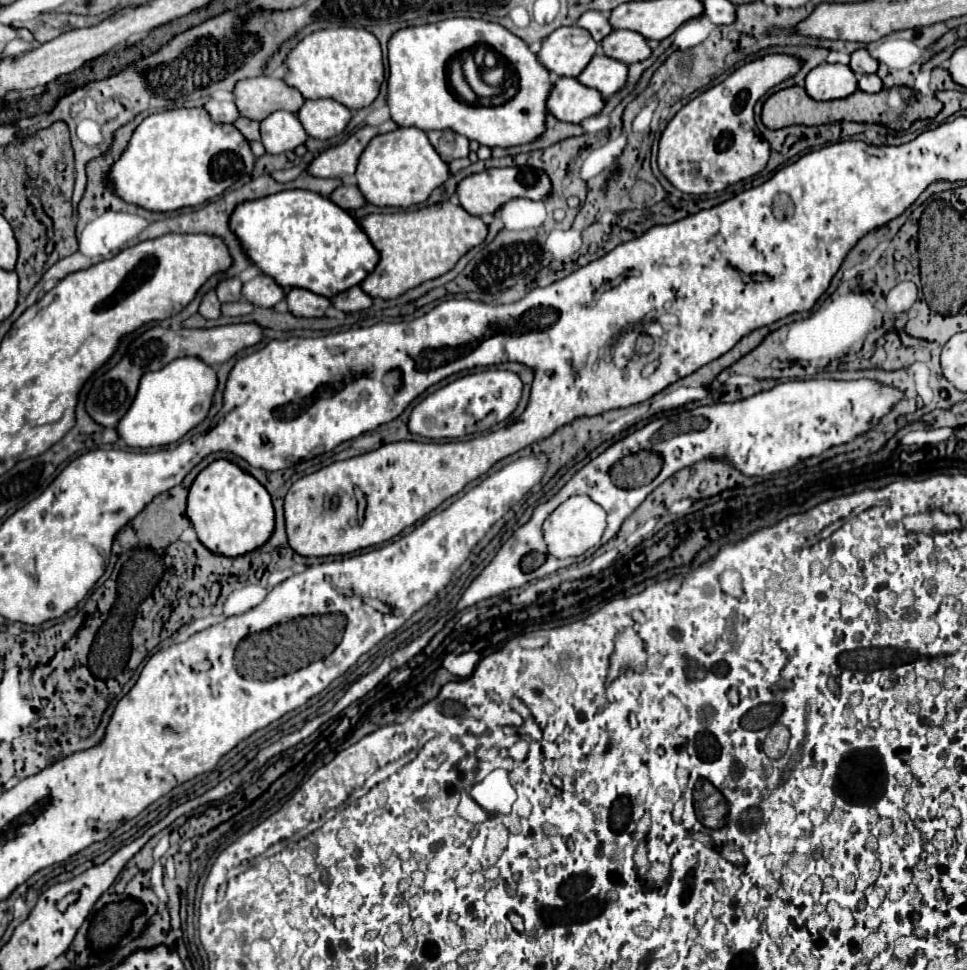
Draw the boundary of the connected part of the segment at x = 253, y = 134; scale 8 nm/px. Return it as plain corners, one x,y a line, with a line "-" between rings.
239,117
233,125
235,125
235,127
237,127
249,141
261,141
261,133
259,133
259,123
257,123
257,121

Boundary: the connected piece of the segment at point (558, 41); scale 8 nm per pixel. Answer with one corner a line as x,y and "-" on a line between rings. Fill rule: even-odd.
559,27
553,31
537,55
539,61
559,77
577,77
593,59
597,43
583,27

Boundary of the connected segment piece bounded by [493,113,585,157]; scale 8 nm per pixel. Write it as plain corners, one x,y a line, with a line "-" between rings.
547,115
547,131
543,133
543,137
539,137
535,143
529,143
529,145
519,145
519,147
509,147
509,149
501,149
501,147
495,147
493,149
493,157
505,157
505,155
517,155
517,153
529,153
529,151
535,151
535,149
545,149
545,147
551,147
563,139
569,139
569,137
577,137
577,135
583,135
583,127
581,125
573,125
573,123
563,123
559,119
555,119
555,115

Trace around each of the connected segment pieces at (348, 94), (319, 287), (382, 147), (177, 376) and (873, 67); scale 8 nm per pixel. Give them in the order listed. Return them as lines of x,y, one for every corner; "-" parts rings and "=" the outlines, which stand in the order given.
337,27
337,29
321,29
307,35
285,59
289,65
289,73
285,81
299,89
305,99
335,99
349,107
351,111
359,111
369,107
385,81
383,67
383,51
379,39
355,27
=
281,191
267,199
243,203
231,215
231,229
245,245
249,259
285,289
301,287
335,297
361,285
379,263
379,251
361,225
331,199
313,191
=
401,127
387,135
375,137
363,151
357,167
357,185
365,199
377,207
413,207
429,199
449,177
449,165
439,157
427,139
427,133
417,127
=
199,357
175,359
175,363
169,363
163,371
143,375
135,403
131,403
131,411
127,411
127,415
119,421
119,437
129,447
139,449
177,443
195,425
203,423
213,405
217,385
217,371
=
859,49
851,55
851,63
849,67
853,69
855,75
865,75
865,73
877,73
879,69
879,63
865,51
865,49

